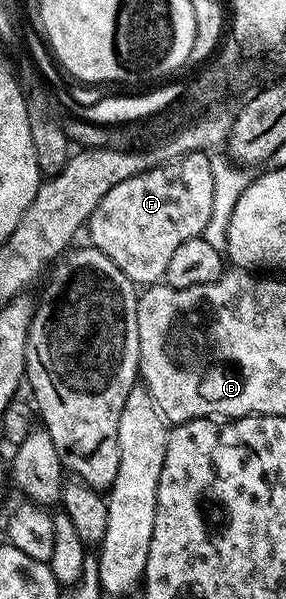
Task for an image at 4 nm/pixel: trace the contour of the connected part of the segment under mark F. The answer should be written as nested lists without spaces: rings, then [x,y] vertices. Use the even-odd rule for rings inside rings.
[[[204,152],[180,156],[170,164],[161,164],[157,168],[147,170],[143,174],[135,174],[135,178],[127,178],[127,182],[119,182],[119,186],[111,186],[107,194],[103,194],[103,202],[93,211],[87,221],[87,233],[92,247],[97,248],[135,286],[148,286],[164,281],[165,271],[175,250],[183,246],[191,238],[204,233],[207,222],[211,218],[211,204],[214,197],[214,179],[211,174],[211,160]]]

